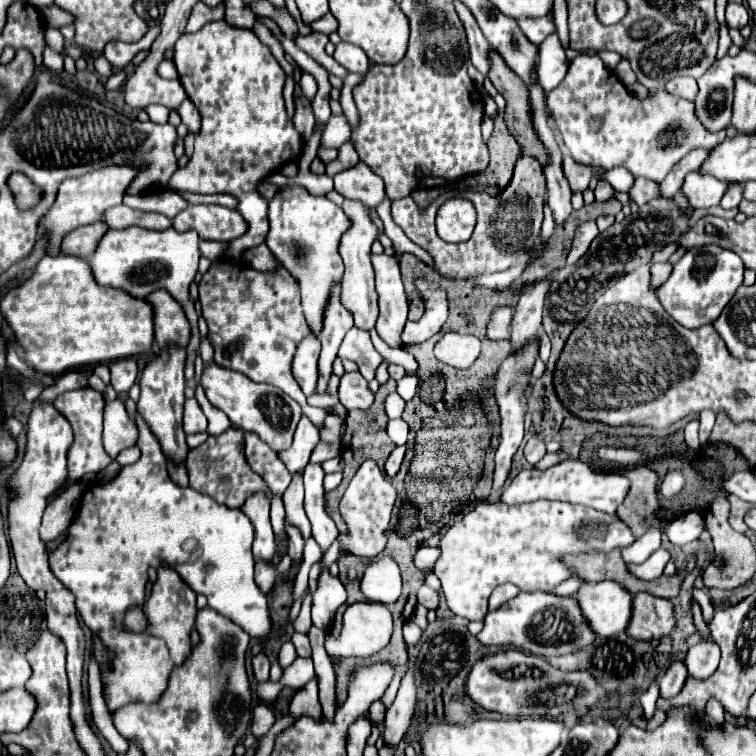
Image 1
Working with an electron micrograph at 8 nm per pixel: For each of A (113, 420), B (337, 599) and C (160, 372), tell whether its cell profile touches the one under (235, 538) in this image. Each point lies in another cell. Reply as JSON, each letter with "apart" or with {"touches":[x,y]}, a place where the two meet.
{"A":{"touches":[138,431]},"B":"apart","C":{"touches":[153,434]}}

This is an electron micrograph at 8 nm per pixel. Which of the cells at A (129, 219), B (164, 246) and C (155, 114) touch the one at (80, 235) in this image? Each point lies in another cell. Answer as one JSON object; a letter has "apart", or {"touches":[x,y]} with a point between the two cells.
{"A":{"touches":[106,224]},"B":{"touches":[98,243]},"C":"apart"}

